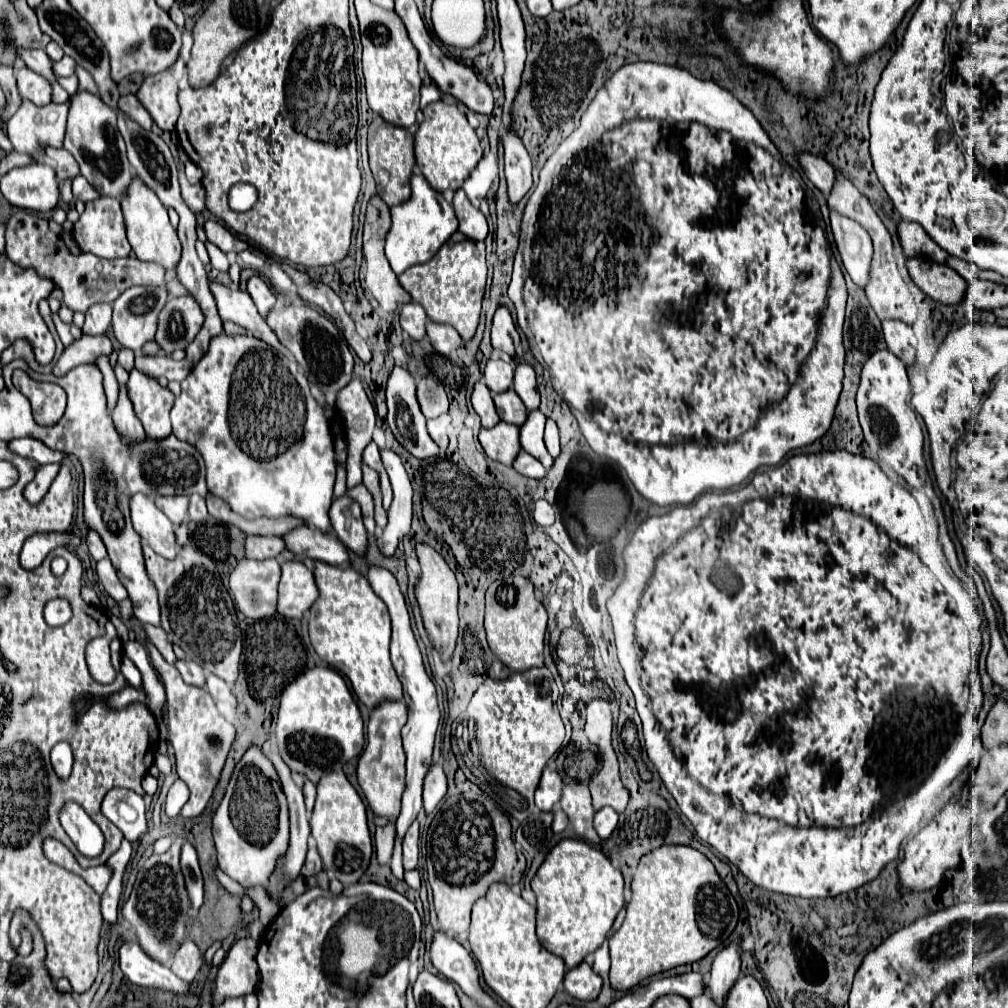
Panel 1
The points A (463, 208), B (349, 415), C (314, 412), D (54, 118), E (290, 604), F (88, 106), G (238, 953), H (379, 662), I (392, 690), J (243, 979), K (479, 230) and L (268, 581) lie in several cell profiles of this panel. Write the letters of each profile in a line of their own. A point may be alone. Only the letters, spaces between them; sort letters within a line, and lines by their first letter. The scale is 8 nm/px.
A K
B
C
D
E
F
G J
H I
L

